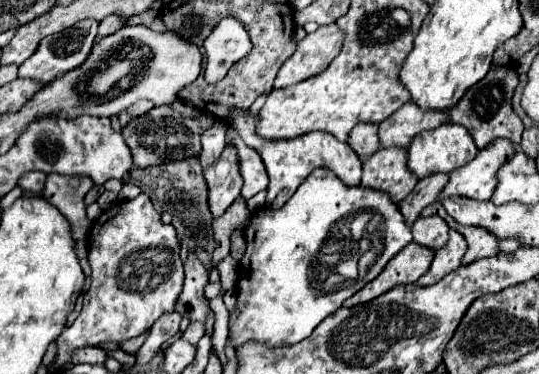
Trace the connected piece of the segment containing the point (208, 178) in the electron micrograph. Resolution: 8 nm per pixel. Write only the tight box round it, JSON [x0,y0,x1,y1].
[203,145,243,219]

